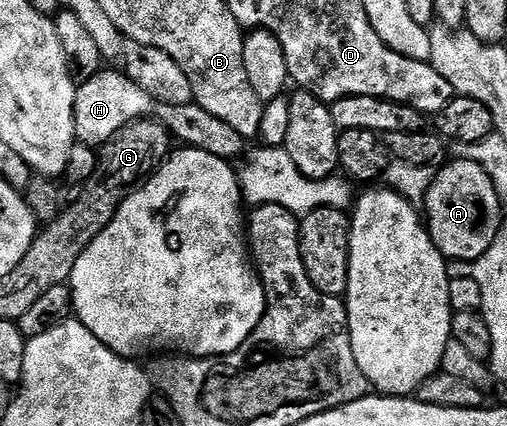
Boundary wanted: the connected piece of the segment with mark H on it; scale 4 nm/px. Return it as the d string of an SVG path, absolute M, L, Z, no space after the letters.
M103 69L91 77L91 81L80 84L75 97L75 133L76 142L85 144L94 149L100 149L119 129L123 129L128 123L134 123L136 119L158 120L169 130L174 140L182 139L182 144L188 145L195 151L206 151L215 157L226 161L233 158L247 147L246 140L242 139L227 121L219 121L219 117L211 117L207 109L203 109L195 101L187 105L167 105L161 103L151 93L139 89L135 81L131 81L124 70L109 71Z

